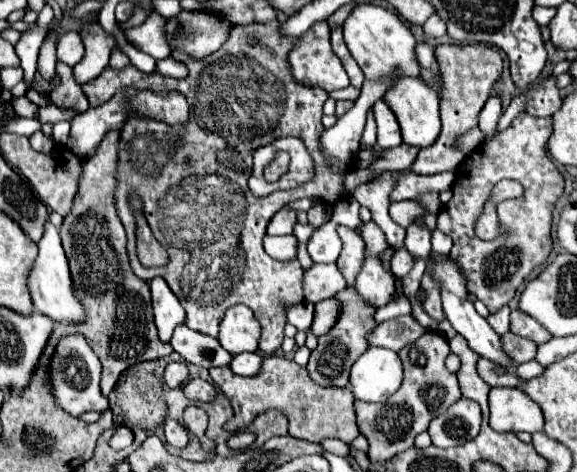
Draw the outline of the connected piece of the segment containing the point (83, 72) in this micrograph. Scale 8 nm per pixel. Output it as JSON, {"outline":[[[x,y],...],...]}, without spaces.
{"outline":[[[87,22],[81,26],[79,36],[85,46],[85,54],[81,62],[73,67],[73,76],[79,84],[85,84],[99,76],[109,66],[109,56],[115,48],[119,48],[117,40],[107,34],[99,22]]]}

